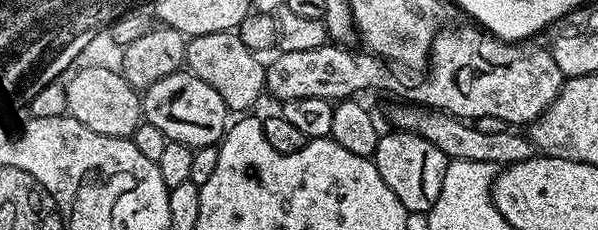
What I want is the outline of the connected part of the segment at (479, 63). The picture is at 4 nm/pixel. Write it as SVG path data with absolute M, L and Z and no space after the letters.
M469 25L439 31L428 58L430 72L414 87L406 87L398 76L400 74L383 58L365 51L350 52L347 47L328 42L316 46L316 50L279 51L278 57L265 65L265 91L269 95L271 92L278 102L292 98L324 98L339 102L355 97L356 92L386 90L398 98L404 97L409 103L447 112L470 122L480 117L494 117L504 118L508 126L533 123L558 97L566 81L549 49L534 44L536 42L508 42Z

